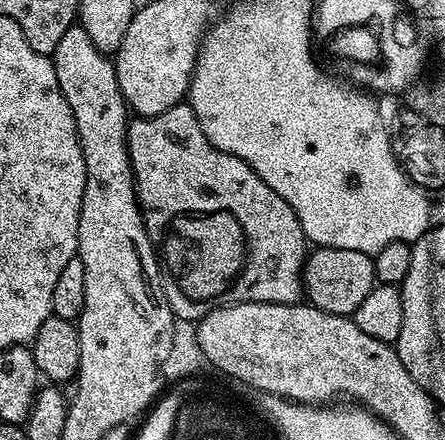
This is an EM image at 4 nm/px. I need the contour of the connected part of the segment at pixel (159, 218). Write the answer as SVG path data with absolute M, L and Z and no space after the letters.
M180 104L161 112L157 116L135 116L127 124L127 150L131 154L131 170L135 173L135 195L139 201L139 211L143 214L143 223L147 229L147 235L151 237L151 243L155 245L155 257L159 260L159 270L163 273L163 287L165 296L171 305L171 311L176 319L183 318L190 324L198 323L209 312L213 312L219 306L232 306L234 302L272 302L273 304L295 304L304 297L303 293L303 264L309 253L309 243L303 226L297 220L293 208L285 204L245 160L233 156L229 152L221 152L201 132L201 124L189 104Z

